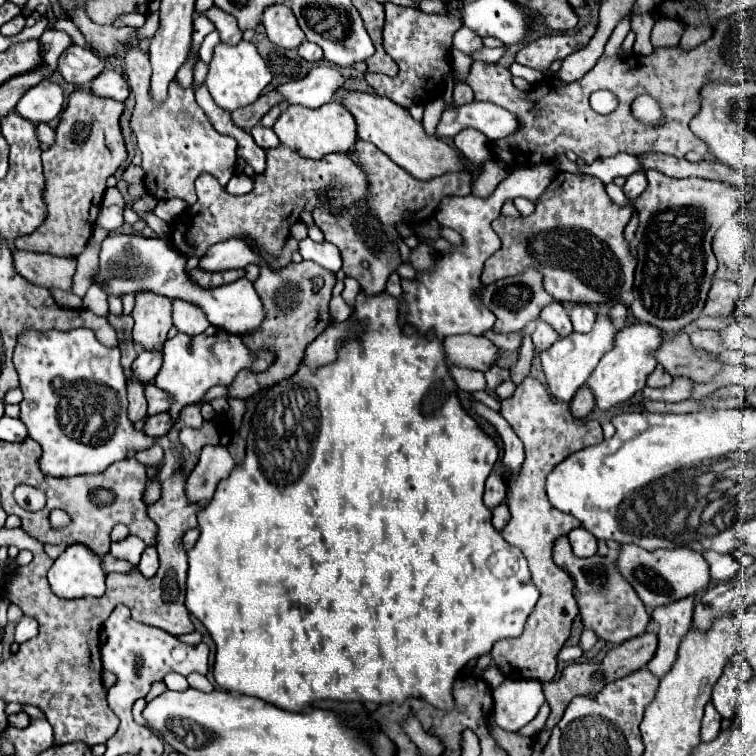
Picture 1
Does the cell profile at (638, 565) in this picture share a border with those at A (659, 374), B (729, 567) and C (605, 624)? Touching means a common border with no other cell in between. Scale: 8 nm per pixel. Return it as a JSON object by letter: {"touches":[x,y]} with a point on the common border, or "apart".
{"A":"apart","B":{"touches":[707,565]},"C":{"touches":[629,584]}}

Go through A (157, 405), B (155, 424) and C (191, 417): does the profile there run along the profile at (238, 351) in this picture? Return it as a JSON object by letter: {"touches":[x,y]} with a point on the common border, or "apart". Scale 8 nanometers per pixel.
{"A":{"touches":[164,394]},"B":{"touches":[169,417]},"C":{"touches":[183,406]}}

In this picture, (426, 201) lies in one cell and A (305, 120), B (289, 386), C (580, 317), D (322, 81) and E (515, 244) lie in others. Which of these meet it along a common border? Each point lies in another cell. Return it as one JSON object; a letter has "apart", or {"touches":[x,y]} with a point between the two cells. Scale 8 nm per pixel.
{"A":{"touches":[352,147]},"B":{"touches":[451,194]},"C":"apart","D":"apart","E":"apart"}

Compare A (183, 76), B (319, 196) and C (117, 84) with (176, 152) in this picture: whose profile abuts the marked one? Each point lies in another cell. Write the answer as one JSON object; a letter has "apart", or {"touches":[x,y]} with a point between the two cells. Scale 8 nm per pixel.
{"A":{"touches":[181,84]},"B":{"touches":[195,186]},"C":{"touches":[123,75]}}

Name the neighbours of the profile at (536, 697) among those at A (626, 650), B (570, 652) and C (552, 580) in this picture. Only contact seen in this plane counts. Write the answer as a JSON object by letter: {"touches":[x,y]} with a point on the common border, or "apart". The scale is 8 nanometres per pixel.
{"A":{"touches":[542,690]},"B":"apart","C":{"touches":[523,677]}}

